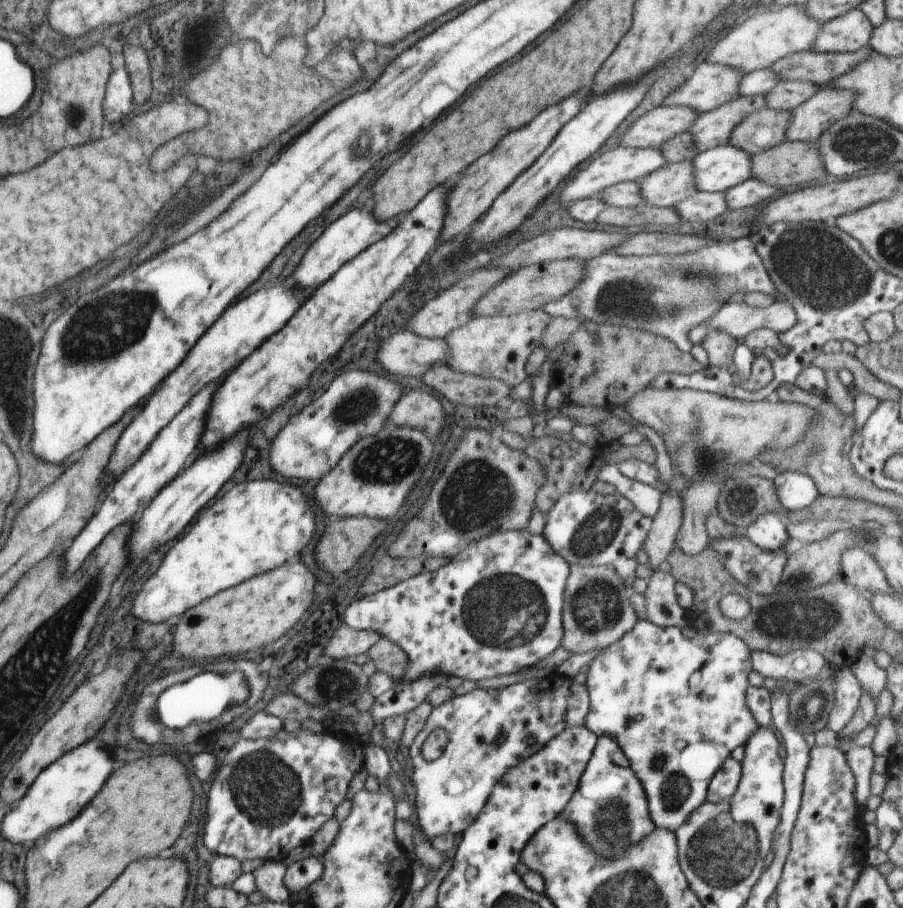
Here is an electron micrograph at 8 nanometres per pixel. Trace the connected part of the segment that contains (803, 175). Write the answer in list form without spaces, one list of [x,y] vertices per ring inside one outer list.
[[[784,141],[770,150],[752,155],[753,178],[777,186],[783,191],[795,189],[797,184],[826,178],[827,170],[821,161],[818,144],[800,141]]]

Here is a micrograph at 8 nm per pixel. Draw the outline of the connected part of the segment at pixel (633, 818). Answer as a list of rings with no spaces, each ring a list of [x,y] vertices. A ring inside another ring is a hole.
[[[608,735],[597,738],[592,756],[580,777],[578,788],[559,816],[571,821],[583,841],[593,847],[598,855],[604,854],[604,857],[620,857],[620,854],[623,855],[630,847],[637,845],[656,828],[650,816],[649,804],[642,783],[636,778],[617,740]]]

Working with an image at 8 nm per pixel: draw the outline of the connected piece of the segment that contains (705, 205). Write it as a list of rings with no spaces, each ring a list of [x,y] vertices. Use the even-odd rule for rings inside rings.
[[[698,191],[674,207],[677,208],[682,220],[689,220],[695,224],[714,220],[723,215],[728,208],[724,193],[708,191]]]

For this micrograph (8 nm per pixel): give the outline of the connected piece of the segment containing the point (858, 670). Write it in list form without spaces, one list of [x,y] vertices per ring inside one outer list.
[[[862,654],[850,668],[859,680],[861,688],[876,701],[880,692],[887,686],[887,669],[878,667],[872,657]]]

